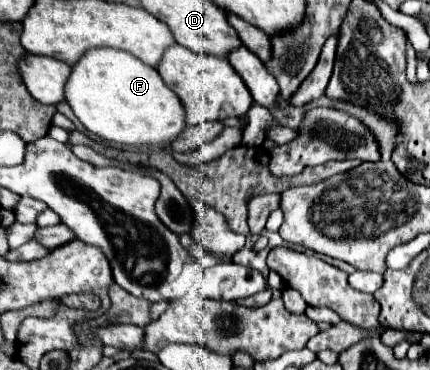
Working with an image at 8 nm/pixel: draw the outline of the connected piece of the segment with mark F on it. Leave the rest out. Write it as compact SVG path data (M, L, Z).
M94 47L88 49L70 69L70 77L64 85L64 101L90 133L122 145L168 145L184 131L186 123L178 95L166 87L154 67L138 61L132 53L114 47Z

